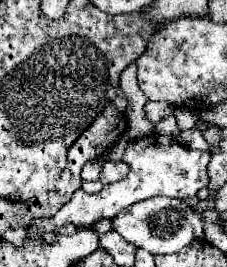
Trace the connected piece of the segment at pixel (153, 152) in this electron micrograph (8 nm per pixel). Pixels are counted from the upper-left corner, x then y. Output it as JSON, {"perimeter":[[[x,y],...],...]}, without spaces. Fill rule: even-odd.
{"perimeter":[[[150,134],[136,138],[128,144],[124,150],[122,162],[130,166],[130,172],[124,180],[114,182],[104,186],[98,194],[88,194],[82,188],[74,192],[70,202],[66,202],[54,218],[44,218],[44,220],[34,220],[26,232],[30,238],[40,238],[40,232],[54,232],[56,228],[64,224],[74,224],[74,226],[92,226],[94,222],[102,218],[114,216],[114,212],[120,212],[122,208],[128,208],[134,202],[152,198],[152,196],[170,196],[170,198],[186,198],[186,196],[196,196],[198,190],[208,186],[208,172],[206,166],[210,162],[210,152],[200,152],[192,150],[186,146],[180,146],[174,138],[162,136],[162,134]]]}

